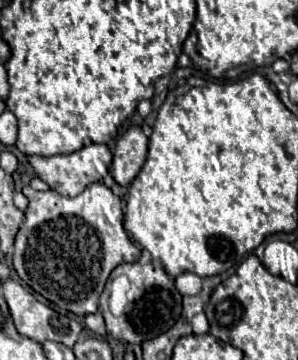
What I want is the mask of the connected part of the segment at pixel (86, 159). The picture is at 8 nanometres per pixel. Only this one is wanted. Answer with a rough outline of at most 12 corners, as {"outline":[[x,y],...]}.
{"outline":[[105,144],[67,156],[27,156],[51,190],[69,198],[111,168]]}

